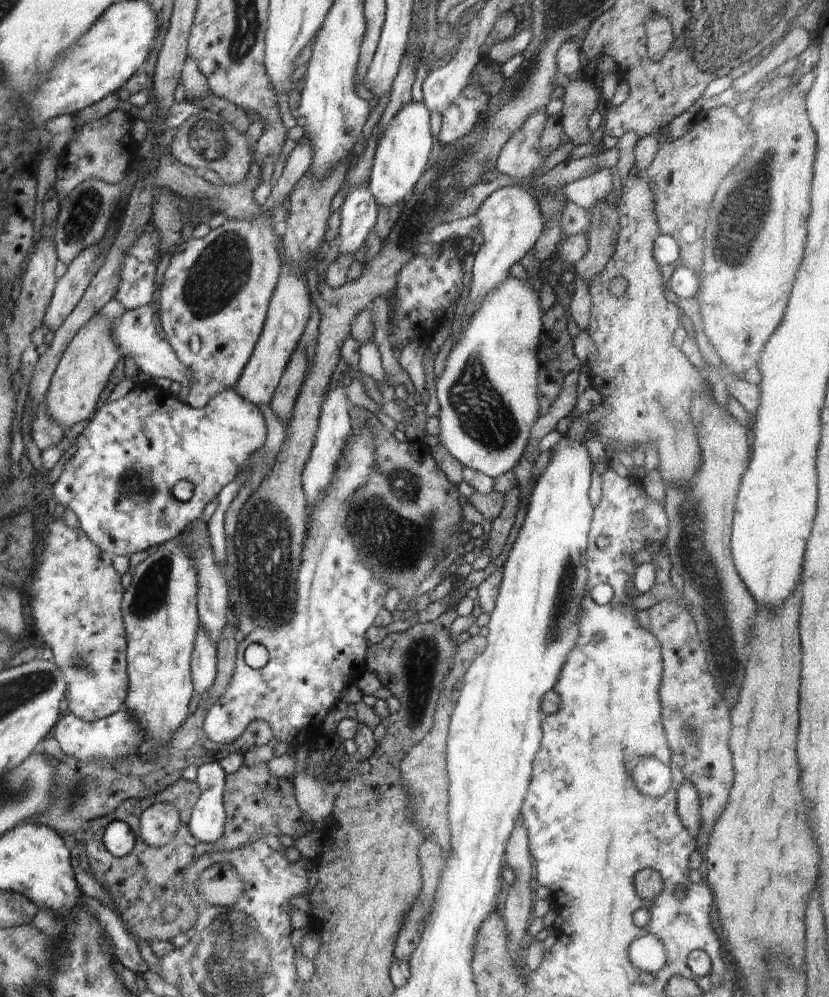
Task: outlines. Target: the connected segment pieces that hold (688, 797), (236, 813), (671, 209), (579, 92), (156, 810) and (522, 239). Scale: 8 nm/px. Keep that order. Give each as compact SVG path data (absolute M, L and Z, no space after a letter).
M684 780L682 786L678 788L676 799L678 816L688 834L696 840L702 827L702 818L700 818L700 796L692 782Z
M242 763L237 772L226 773L223 803L226 824L220 846L224 850L238 850L268 834L289 836L297 841L313 829L313 823L304 817L298 807L297 799L293 795L292 780L276 777L268 770L266 763L251 768Z
M733 104L710 108L705 118L696 124L693 119L690 124L693 126L678 140L661 136L658 152L643 175L654 195L659 234L676 240L682 265L695 269L698 280L702 280L702 235L710 218L710 205L722 180L754 146L754 134L734 111Z
M578 78L569 80L564 90L561 117L566 139L576 146L591 143L588 120L601 99L600 89Z
M155 803L140 816L140 836L147 846L160 847L172 841L180 824L176 807L168 803Z
M517 186L502 187L492 192L474 214L480 220L484 242L476 252L472 270L472 284L468 292L463 326L466 327L474 308L488 296L488 292L496 290L506 278L510 277L510 267L520 263L523 256L533 250L536 241L542 236L544 222L539 204L530 188Z

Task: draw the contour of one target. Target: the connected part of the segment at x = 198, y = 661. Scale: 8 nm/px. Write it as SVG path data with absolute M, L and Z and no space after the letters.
M198 626L192 648L194 650L190 658L190 668L193 691L202 695L214 684L214 678L216 678L217 645L206 636L204 628Z

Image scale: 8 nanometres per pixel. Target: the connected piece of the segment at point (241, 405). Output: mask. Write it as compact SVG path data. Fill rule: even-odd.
M149 380L141 383L136 383L134 388L130 390L124 398L120 398L115 402L108 402L98 410L98 414L94 416L94 420L88 422L88 426L82 430L82 433L77 437L78 451L68 459L66 464L60 465L60 473L58 480L53 483L50 488L52 490L52 498L60 506L65 506L66 509L70 508L76 518L78 518L79 528L82 528L84 534L89 536L89 539L102 549L102 552L110 553L111 555L124 555L130 557L134 552L144 552L148 548L154 546L162 546L168 540L178 538L185 529L188 528L194 520L203 518L202 510L209 502L216 500L217 494L222 490L225 484L230 484L236 473L241 469L241 466L246 462L254 452L260 450L266 442L267 426L266 420L261 410L250 404L248 400L244 400L236 390L222 390L220 394L212 396L210 402L204 408L195 409L188 406L185 402L176 400L172 393L167 389L160 388L154 381ZM186 480L191 482L194 486L193 496L187 501L180 501L175 496L172 490L177 482Z

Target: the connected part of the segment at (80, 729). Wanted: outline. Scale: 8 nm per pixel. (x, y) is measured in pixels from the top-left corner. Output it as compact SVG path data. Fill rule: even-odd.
M125 706L112 716L106 716L96 722L86 722L74 714L64 713L57 727L54 728L52 736L58 741L60 748L67 756L72 756L80 762L106 762L106 760L120 760L126 754L134 754L138 752L138 746L144 742L144 734L138 726L138 722L130 716L130 712Z

